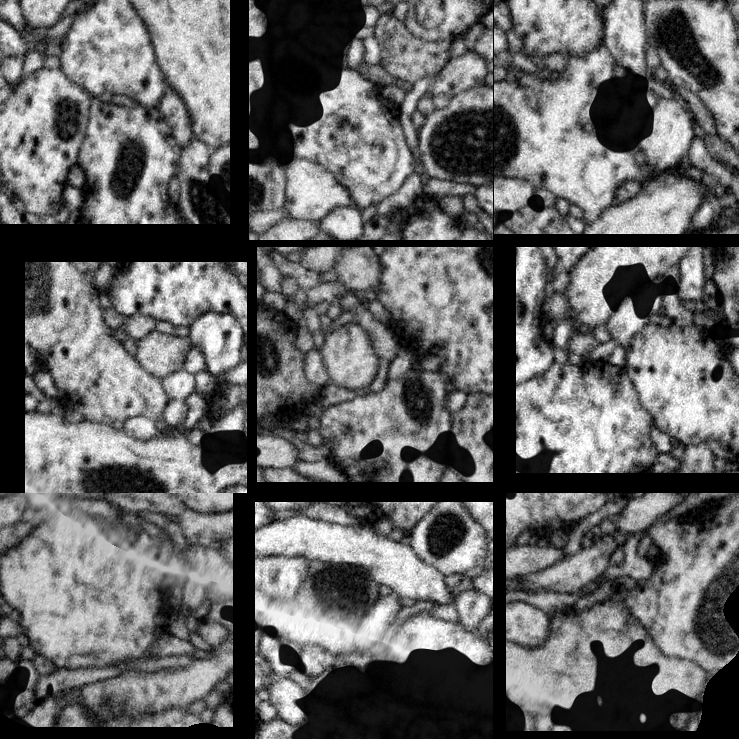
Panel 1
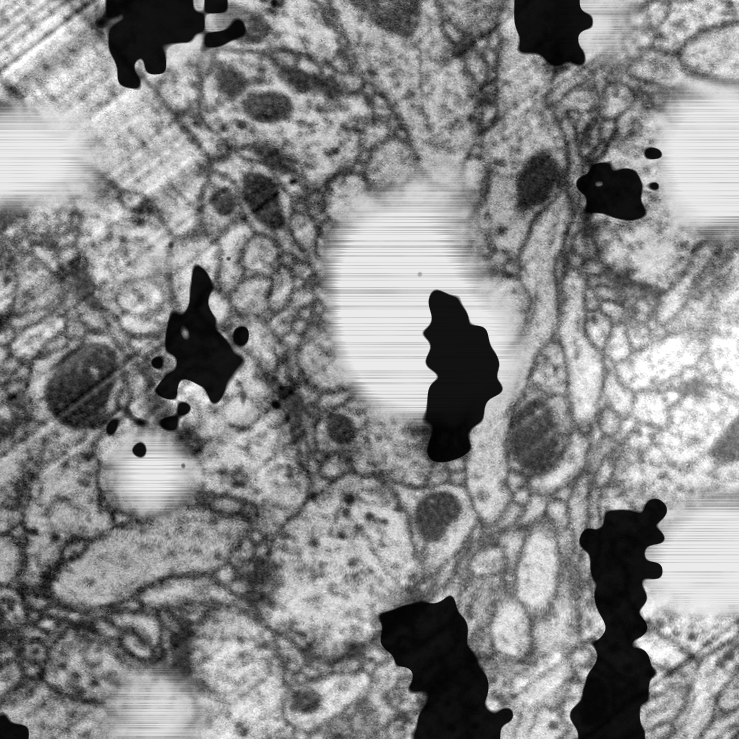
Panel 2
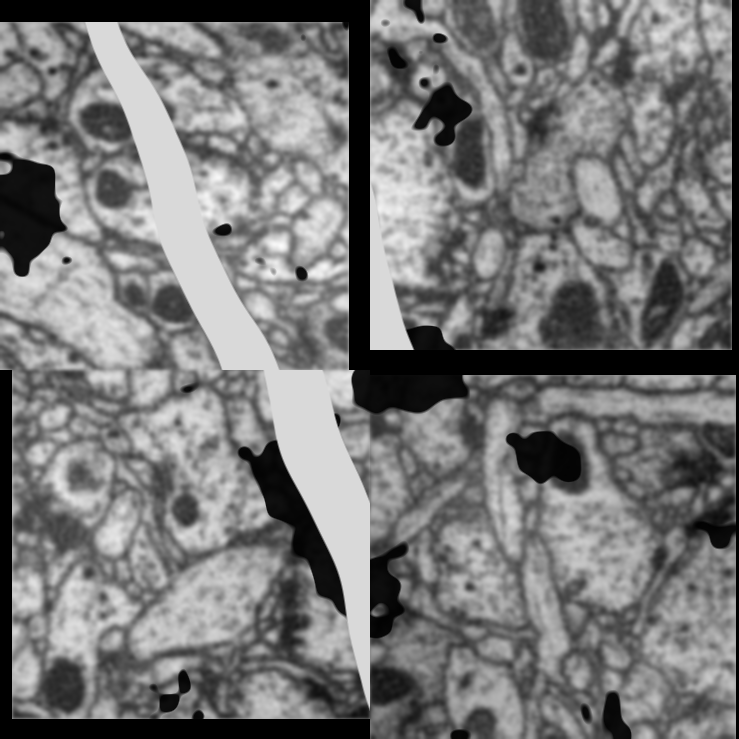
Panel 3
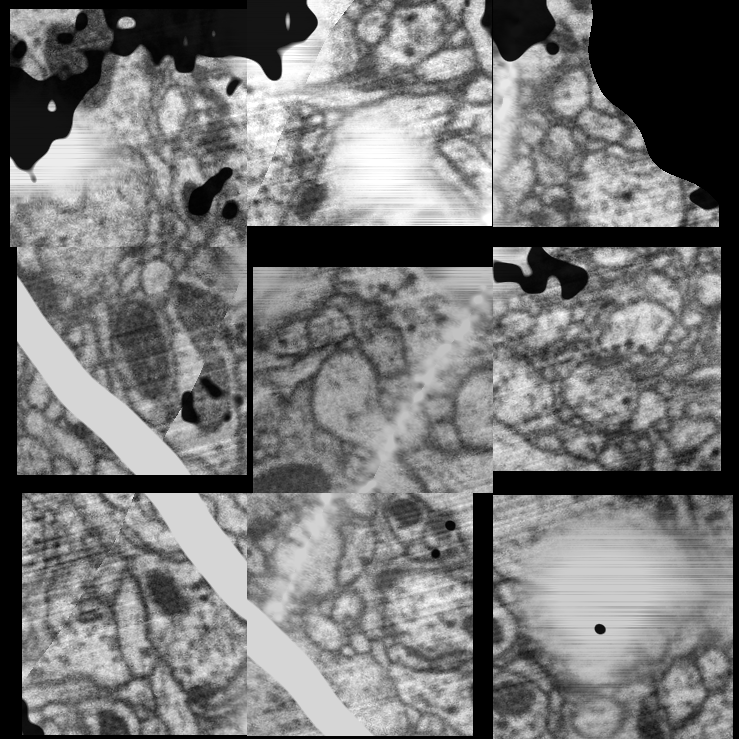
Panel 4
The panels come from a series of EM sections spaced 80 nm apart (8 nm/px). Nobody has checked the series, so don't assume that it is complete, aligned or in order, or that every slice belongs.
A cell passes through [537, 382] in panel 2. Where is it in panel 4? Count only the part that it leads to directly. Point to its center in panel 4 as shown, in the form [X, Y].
[153, 412]

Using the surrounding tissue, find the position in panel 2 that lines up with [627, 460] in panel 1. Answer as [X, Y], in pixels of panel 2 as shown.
[328, 642]

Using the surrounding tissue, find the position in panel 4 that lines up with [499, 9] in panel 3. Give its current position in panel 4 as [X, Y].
[189, 339]

